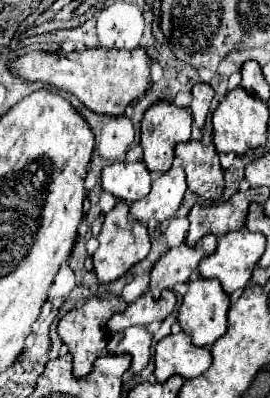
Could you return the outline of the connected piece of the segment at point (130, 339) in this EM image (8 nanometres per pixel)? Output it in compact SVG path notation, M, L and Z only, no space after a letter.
M131 327L125 331L119 331L111 337L107 343L109 353L129 353L131 355L131 373L137 375L149 365L151 357L151 335L147 333L145 327Z

